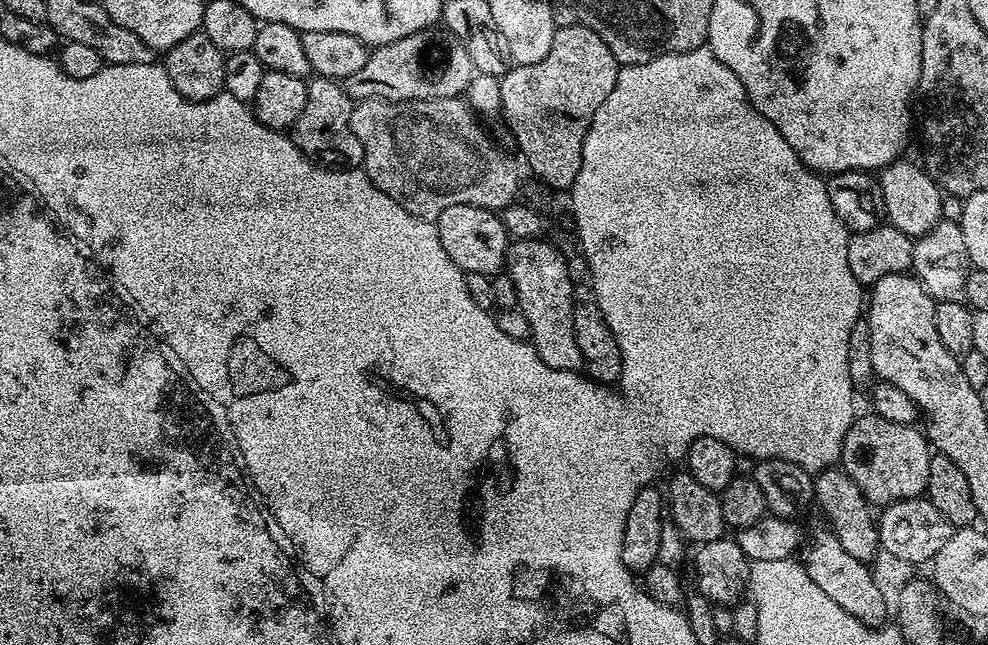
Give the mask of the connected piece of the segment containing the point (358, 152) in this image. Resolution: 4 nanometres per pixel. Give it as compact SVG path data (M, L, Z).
M316 76L307 81L306 106L298 114L298 122L290 130L292 141L302 155L314 158L315 163L332 170L356 170L364 163L362 142L350 130L353 99L343 83Z

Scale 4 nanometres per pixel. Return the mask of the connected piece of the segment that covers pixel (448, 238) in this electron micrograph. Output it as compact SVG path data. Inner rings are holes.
M459 204L442 210L434 223L442 250L446 250L450 262L454 262L454 266L458 266L461 272L492 278L505 267L510 237L504 228L503 219L497 213L489 212L486 208Z

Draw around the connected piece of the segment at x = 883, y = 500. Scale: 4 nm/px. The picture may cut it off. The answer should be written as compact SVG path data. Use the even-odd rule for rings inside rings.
M875 414L867 415L853 419L842 442L839 463L843 472L873 505L887 506L895 500L917 499L928 487L928 471L932 465L932 456L919 430L912 424L895 424Z

